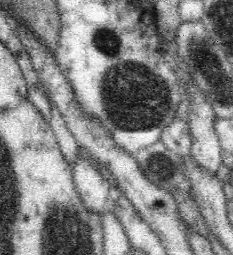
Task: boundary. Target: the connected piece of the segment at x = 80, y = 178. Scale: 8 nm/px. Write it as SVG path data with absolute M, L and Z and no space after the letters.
M79 156L73 163L72 178L87 210L103 213L110 190L109 180L103 177L90 159L82 159Z

